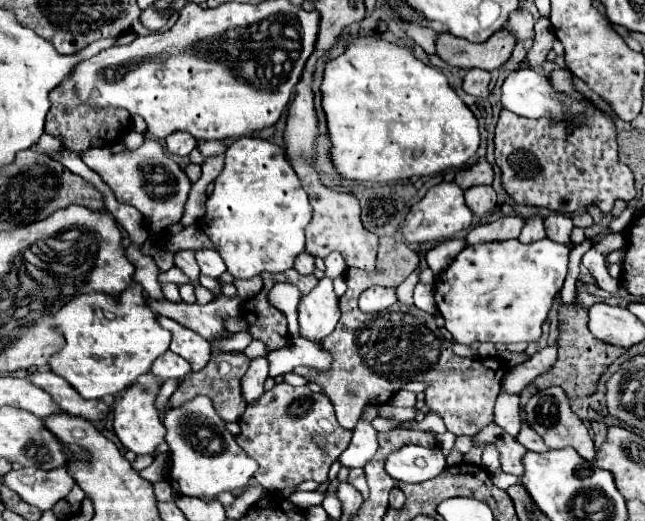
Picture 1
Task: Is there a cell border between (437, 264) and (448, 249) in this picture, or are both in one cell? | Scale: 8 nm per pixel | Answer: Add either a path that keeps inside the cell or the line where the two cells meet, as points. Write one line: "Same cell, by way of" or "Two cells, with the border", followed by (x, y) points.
Same cell, by way of (440, 256)

